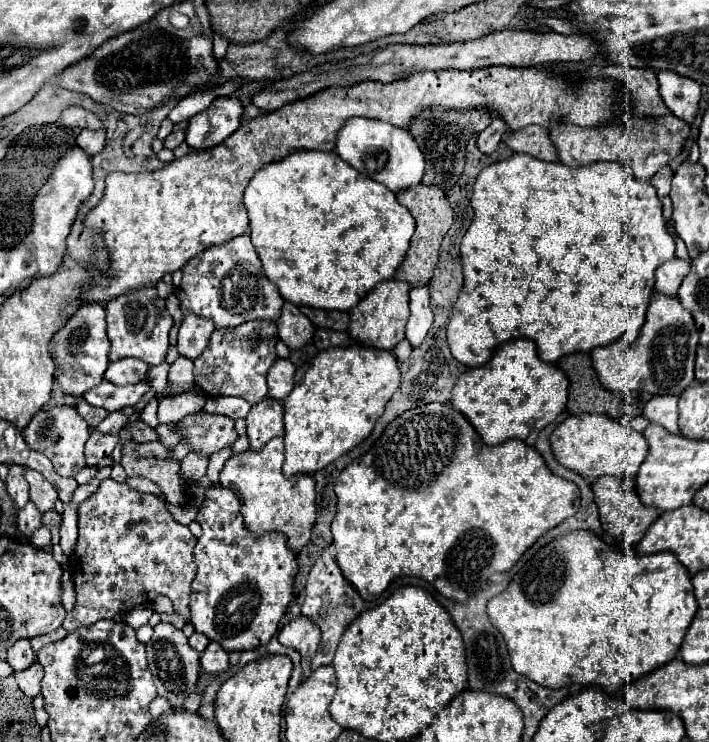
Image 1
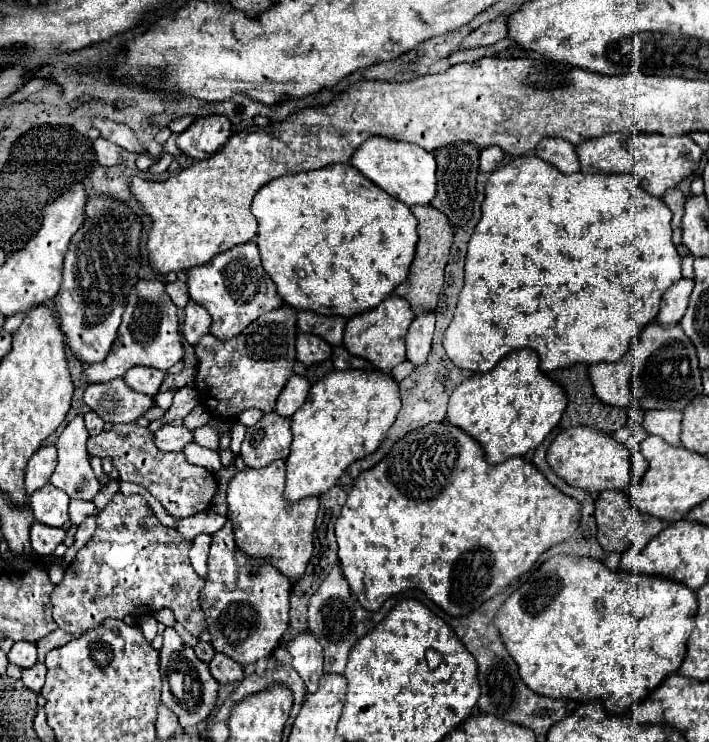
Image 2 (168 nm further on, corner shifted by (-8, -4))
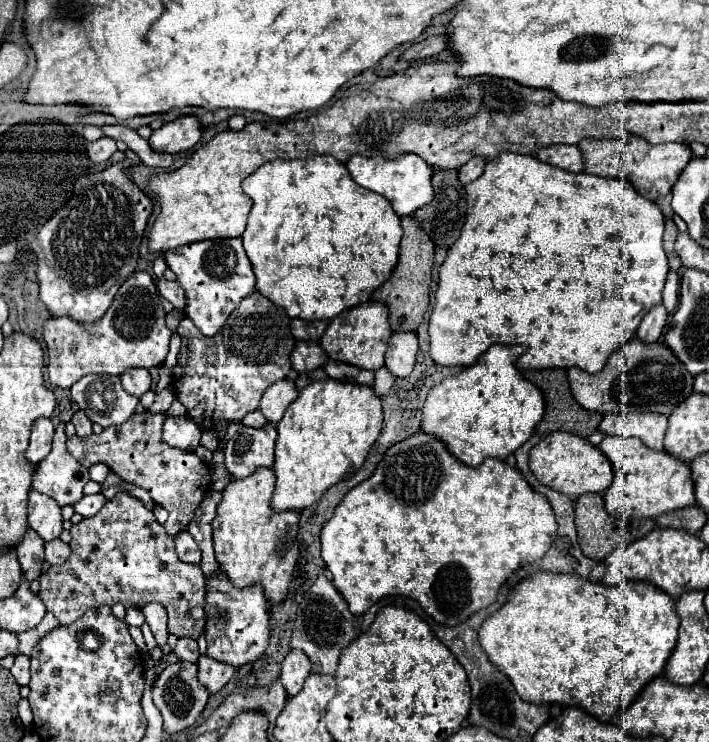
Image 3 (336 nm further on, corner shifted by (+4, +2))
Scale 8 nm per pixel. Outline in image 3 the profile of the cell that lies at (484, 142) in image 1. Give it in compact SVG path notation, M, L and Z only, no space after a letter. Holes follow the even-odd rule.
M480 156L472 158L470 162L466 162L466 164L458 170L458 180L460 180L460 184L468 184L468 182L476 180L476 178L484 172L484 164L486 164L486 160L480 158Z

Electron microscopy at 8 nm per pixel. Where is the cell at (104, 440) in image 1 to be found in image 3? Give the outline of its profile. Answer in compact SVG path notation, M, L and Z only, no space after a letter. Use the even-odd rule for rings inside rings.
M148 410L144 414L132 414L130 420L126 420L124 424L108 426L100 434L90 434L88 438L80 438L76 434L70 436L68 452L84 468L102 462L122 480L148 490L152 500L168 510L168 520L164 522L164 528L174 538L180 532L188 530L198 504L206 496L210 488L210 468L194 452L172 448L162 440L164 420L166 414L150 414Z

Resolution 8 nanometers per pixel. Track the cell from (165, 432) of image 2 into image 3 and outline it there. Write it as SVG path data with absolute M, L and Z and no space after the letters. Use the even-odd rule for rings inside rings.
M188 416L166 418L164 422L164 442L174 448L194 452L200 444L200 436L200 428Z

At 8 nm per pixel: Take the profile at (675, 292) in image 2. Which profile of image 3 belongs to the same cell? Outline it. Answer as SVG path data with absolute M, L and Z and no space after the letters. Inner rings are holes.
M660 304L660 306L652 308L652 310L644 316L644 320L642 320L642 324L640 324L638 332L636 332L636 338L638 338L638 340L644 340L644 344L654 344L654 342L658 342L660 336L662 336L662 332L664 332L664 328L666 328L666 322L668 322L668 312L666 312L666 308Z

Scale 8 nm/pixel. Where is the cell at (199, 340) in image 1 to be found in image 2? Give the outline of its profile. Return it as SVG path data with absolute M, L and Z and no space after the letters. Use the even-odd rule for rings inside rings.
M190 300L188 306L186 306L186 320L184 320L184 326L182 326L182 334L188 340L188 344L196 346L196 342L202 336L210 334L210 324L212 324L210 314L202 306L198 306Z

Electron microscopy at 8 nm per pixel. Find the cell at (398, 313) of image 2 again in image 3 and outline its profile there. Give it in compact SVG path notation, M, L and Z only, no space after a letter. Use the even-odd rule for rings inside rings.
M366 302L366 304L360 304L356 308L342 312L340 316L336 316L328 324L326 332L322 334L320 346L324 348L328 358L334 358L338 362L346 362L346 364L376 372L378 368L384 366L384 354L388 348L390 334L392 332L388 326L388 308L384 304Z

